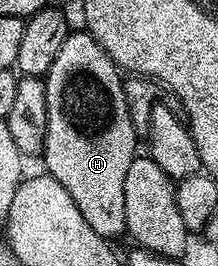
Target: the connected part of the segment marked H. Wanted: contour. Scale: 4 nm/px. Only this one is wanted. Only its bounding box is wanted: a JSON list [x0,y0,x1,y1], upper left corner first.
[44,30,139,238]

